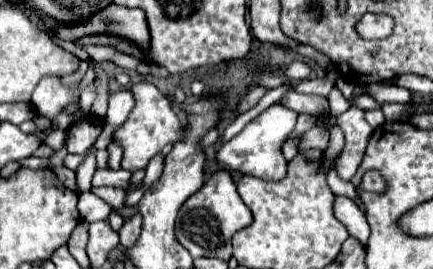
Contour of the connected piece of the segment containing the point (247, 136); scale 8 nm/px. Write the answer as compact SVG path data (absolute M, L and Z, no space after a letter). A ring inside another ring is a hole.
M279 102L269 106L265 112L261 112L255 120L251 120L235 138L223 144L223 148L217 152L219 164L241 172L243 176L253 176L253 178L265 178L269 182L279 182L285 178L287 172L287 160L283 158L281 146L293 132L297 122L297 112L289 110L287 106L281 106Z

